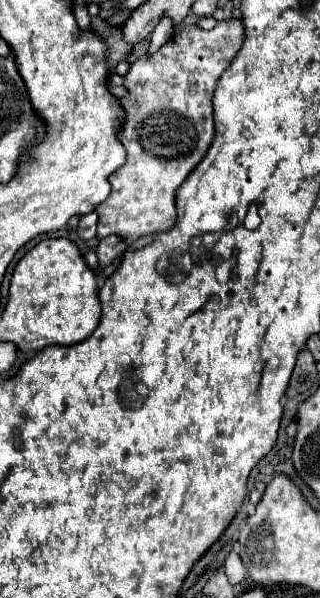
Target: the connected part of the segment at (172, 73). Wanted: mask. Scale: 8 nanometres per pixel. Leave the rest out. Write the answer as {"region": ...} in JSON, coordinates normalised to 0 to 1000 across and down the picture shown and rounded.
{"region":[[[744,32],[681,35],[681,42],[656,52],[625,48],[619,42],[575,42],[550,52],[488,89],[438,95],[413,105],[394,125],[400,159],[375,166],[388,176],[400,199],[381,216],[375,236],[394,242],[394,276],[369,283],[369,289],[344,293],[350,319],[338,333],[300,346],[306,356],[306,400],[369,390],[394,396],[400,406],[425,403],[438,393],[494,390],[538,383],[550,373],[550,316],[588,296],[588,289],[631,269],[663,232],[669,232],[669,199],[663,199],[663,156],[675,149],[675,135],[700,122],[700,115],[725,105],[738,89],[763,72],[763,42]]]}

